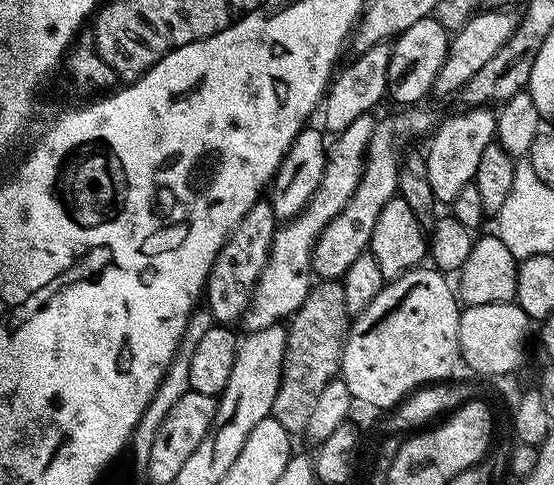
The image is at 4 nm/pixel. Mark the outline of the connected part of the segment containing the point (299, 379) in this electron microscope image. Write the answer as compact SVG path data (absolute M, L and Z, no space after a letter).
M336 280L315 283L308 298L304 298L302 305L289 317L282 377L270 410L270 415L280 422L280 426L284 426L284 430L292 434L305 433L316 398L320 398L320 390L324 390L324 386L339 375L342 347L346 344L346 333L351 323L352 317L344 302L344 290Z

